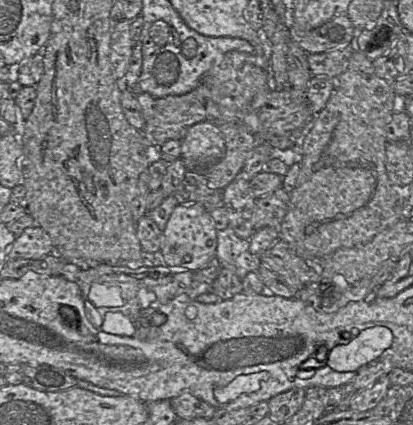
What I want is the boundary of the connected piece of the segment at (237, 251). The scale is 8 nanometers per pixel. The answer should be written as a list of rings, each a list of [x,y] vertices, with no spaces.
[[[230,226],[217,231],[216,257],[222,268],[229,269],[241,279],[249,272],[257,272],[261,265],[259,257],[253,255],[249,247],[249,239],[238,237]]]

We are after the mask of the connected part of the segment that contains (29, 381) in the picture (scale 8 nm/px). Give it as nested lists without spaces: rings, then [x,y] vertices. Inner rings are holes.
[[[24,364],[22,369],[23,383],[39,391],[56,392],[77,386],[78,379],[64,370],[50,365],[31,366]]]

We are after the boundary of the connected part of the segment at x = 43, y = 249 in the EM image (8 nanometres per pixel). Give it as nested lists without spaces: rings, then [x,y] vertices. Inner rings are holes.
[[[38,225],[26,228],[16,237],[8,253],[8,259],[40,259],[54,252],[51,237]]]

